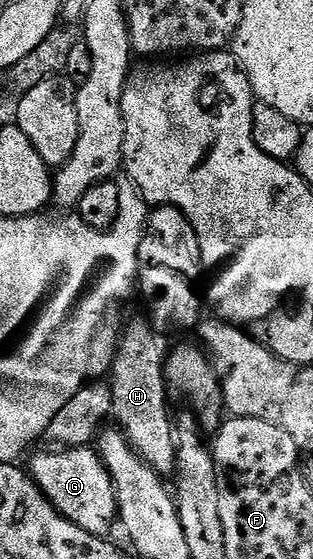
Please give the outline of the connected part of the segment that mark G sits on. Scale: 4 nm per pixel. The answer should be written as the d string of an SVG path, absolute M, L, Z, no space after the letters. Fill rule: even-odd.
M94 447L64 448L39 452L31 460L29 475L45 494L45 498L73 526L81 526L94 536L106 537L111 527L116 527L119 507L109 478L109 470Z

